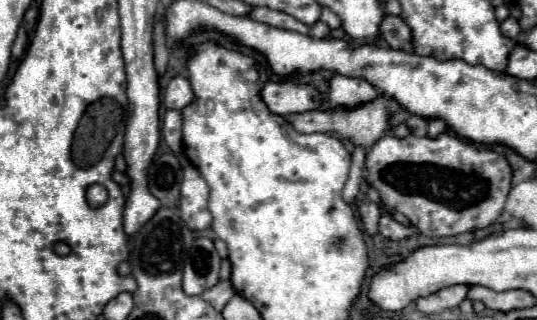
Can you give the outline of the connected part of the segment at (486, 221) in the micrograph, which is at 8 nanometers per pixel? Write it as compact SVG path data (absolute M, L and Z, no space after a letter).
M445 132L439 138L417 138L409 134L407 138L397 138L393 134L383 136L373 144L373 148L367 150L365 156L365 180L371 188L375 188L385 202L387 210L397 210L409 218L409 222L419 228L421 234L429 238L437 236L455 236L469 230L479 230L497 220L501 214L507 194L511 190L511 166L509 162L489 150L481 148L477 150L475 144L469 144L455 136L453 132Z

